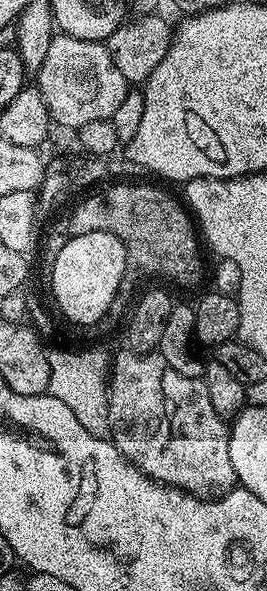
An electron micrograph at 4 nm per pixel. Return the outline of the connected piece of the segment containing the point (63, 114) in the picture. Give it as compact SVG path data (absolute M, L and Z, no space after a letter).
M59 33L48 44L48 56L36 71L36 85L44 96L51 119L62 126L77 128L89 124L91 120L111 118L124 100L128 84L120 76L120 68L112 64L112 56L105 42L76 40L72 36Z

